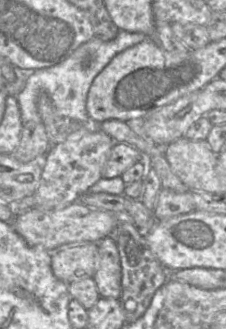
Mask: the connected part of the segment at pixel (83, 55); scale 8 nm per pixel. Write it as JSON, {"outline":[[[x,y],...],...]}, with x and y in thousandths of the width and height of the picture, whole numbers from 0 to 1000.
{"outline":[[[527,91],[513,112],[482,125],[416,112],[350,140],[270,191],[119,222],[119,246],[106,267],[75,289],[97,386],[124,371],[186,371],[164,331],[164,304],[181,283],[208,283],[265,350],[319,368],[354,371],[372,386],[438,389],[442,377],[407,371],[381,334],[389,277],[412,243],[509,167],[650,116],[633,100],[580,100],[549,91]]]}

